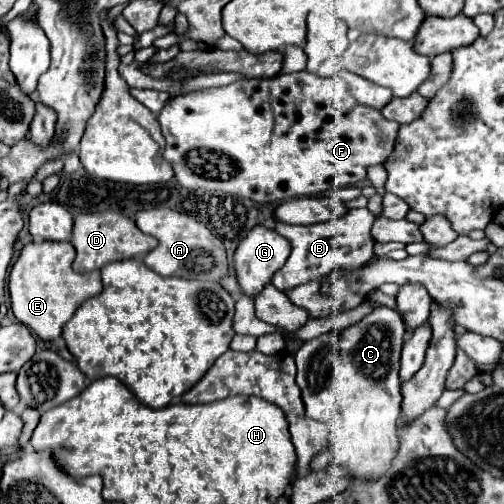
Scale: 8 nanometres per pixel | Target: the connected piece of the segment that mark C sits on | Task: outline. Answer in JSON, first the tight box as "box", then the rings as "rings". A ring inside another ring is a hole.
{"box":[294,307,404,481],"rings":[[[376,307],[372,315],[362,321],[342,329],[324,333],[312,341],[306,341],[302,349],[294,355],[298,377],[296,383],[302,391],[302,401],[306,407],[306,417],[330,425],[328,449],[332,451],[332,463],[336,463],[346,475],[360,481],[378,481],[382,473],[392,465],[394,453],[398,453],[398,419],[400,419],[400,349],[404,343],[404,323],[392,307]]]}

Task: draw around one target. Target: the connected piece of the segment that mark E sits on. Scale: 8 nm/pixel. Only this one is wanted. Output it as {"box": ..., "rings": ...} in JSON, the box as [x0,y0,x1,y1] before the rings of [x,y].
{"box":[8,241,102,341],"rings":[[[32,241],[24,245],[20,257],[12,265],[8,275],[8,291],[12,299],[12,311],[16,319],[32,329],[38,337],[52,341],[60,337],[62,325],[74,315],[80,303],[94,293],[100,293],[102,281],[100,271],[94,273],[76,273],[72,271],[74,261],[74,247],[68,241]]]}

